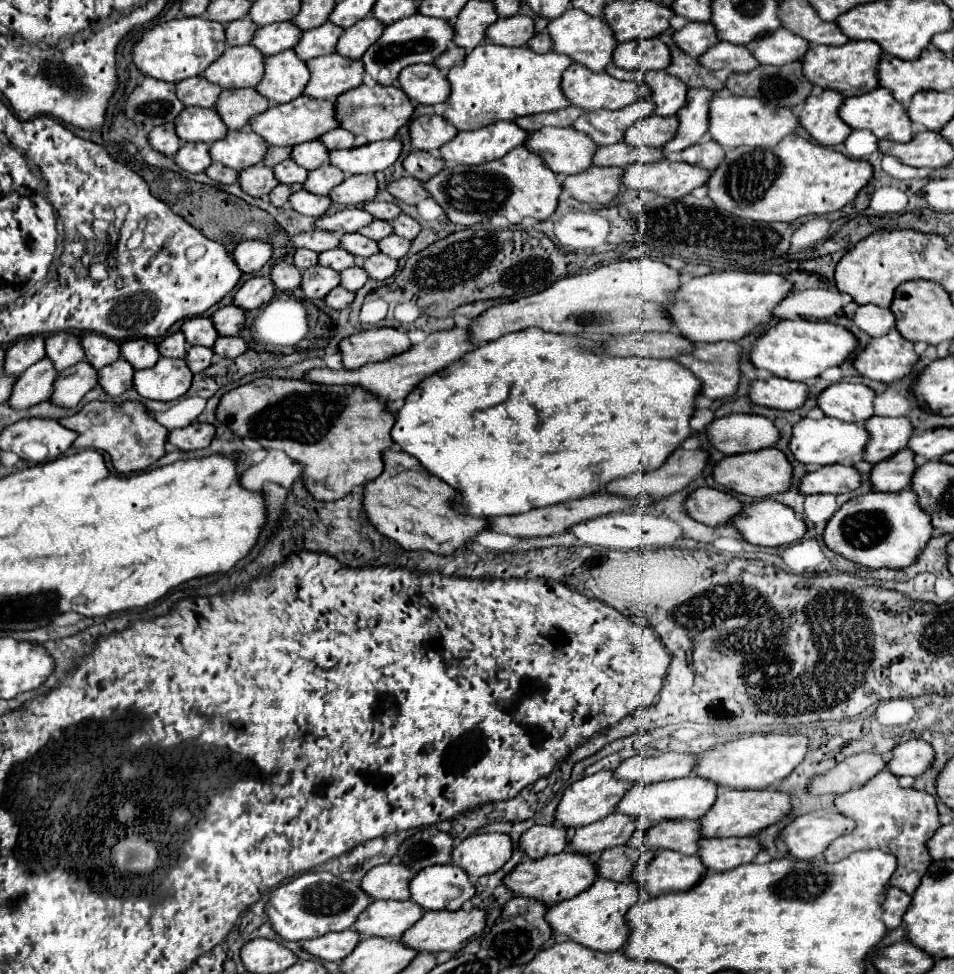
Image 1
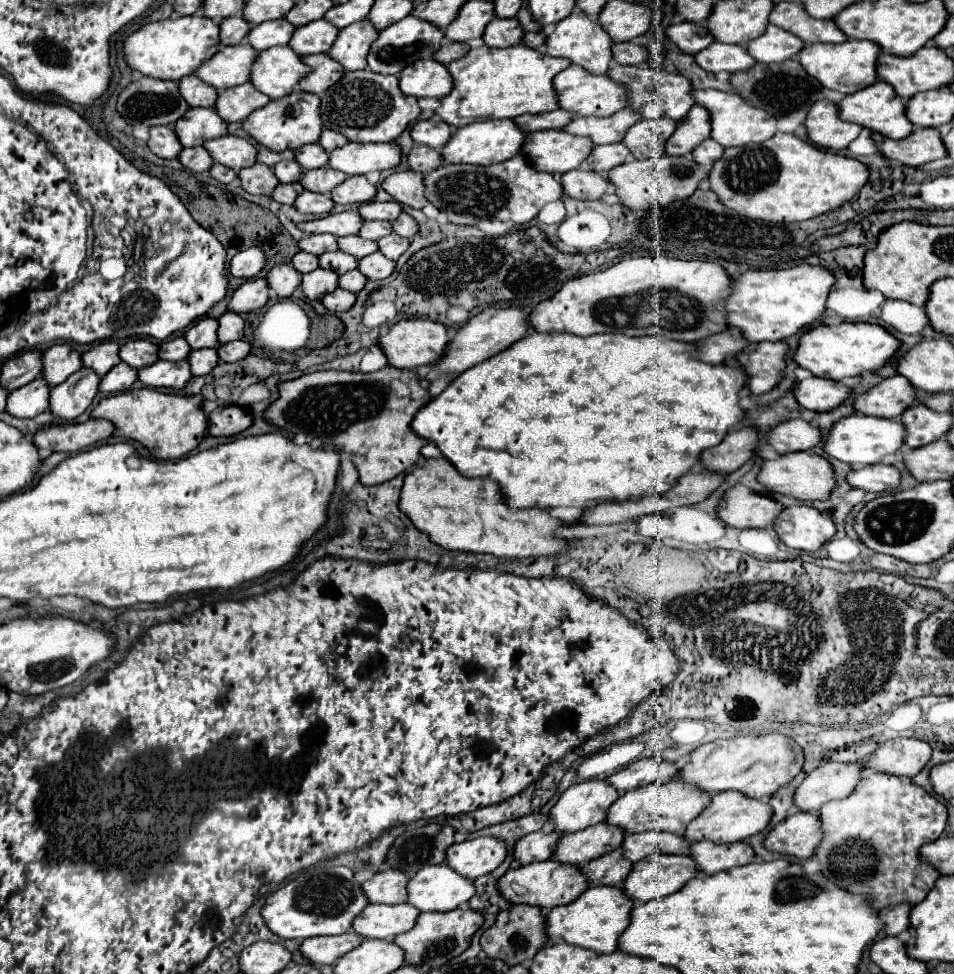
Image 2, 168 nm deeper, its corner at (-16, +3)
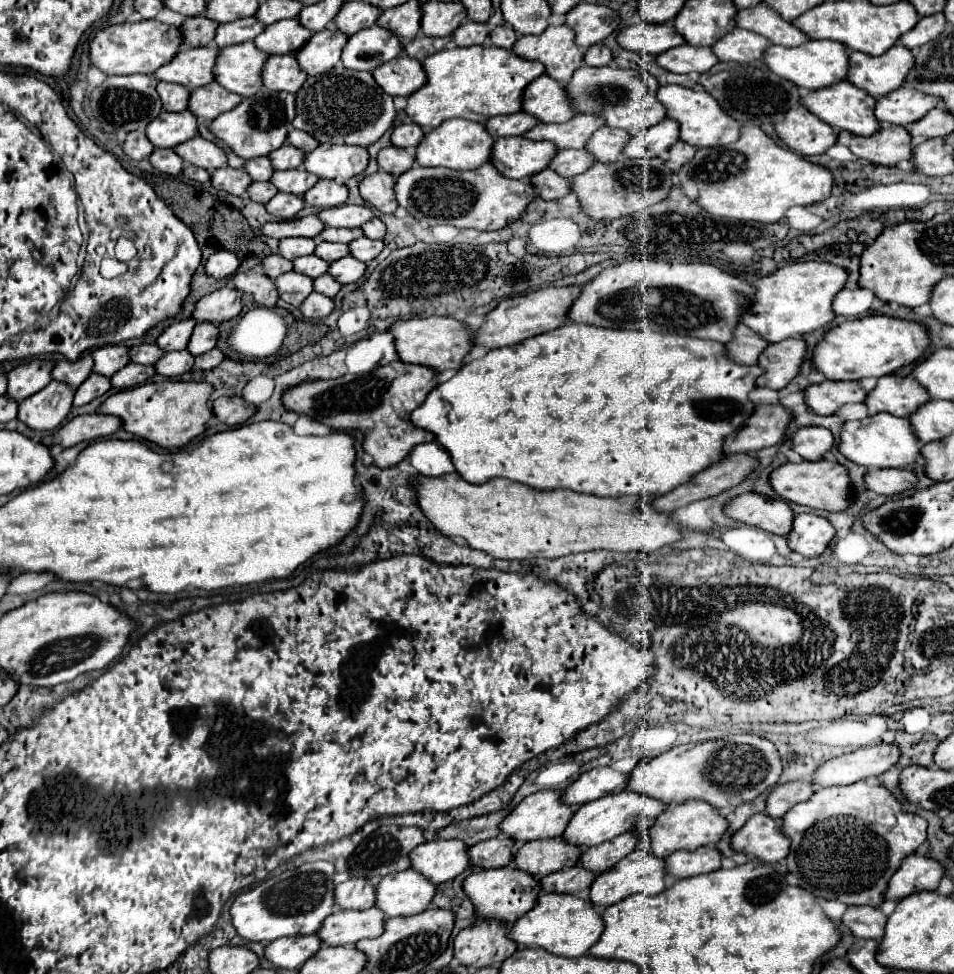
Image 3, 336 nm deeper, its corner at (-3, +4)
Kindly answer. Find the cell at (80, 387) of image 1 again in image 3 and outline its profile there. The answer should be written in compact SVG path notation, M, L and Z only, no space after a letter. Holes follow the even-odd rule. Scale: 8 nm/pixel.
M51 381L45 389L19 403L17 419L35 431L55 429L67 417L73 405L73 395L73 387Z

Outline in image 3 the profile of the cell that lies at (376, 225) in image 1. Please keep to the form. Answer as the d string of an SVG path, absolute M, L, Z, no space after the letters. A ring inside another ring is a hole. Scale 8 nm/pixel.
M327 227L327 229L323 229L319 239L321 241L331 241L331 243L351 243L353 239L359 239L361 235L363 235L361 229L335 229L335 227Z

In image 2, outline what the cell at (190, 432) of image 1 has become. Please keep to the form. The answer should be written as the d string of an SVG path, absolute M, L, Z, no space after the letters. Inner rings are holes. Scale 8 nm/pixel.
M220 406L208 416L210 436L236 436L252 424L250 412L240 406Z

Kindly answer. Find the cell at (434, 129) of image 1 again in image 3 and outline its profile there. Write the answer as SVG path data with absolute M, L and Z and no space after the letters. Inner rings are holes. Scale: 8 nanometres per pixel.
M405 123L405 125L399 125L399 127L393 129L393 133L391 133L391 145L401 147L401 149L411 149L411 147L419 145L423 135L425 133L421 131L419 125Z

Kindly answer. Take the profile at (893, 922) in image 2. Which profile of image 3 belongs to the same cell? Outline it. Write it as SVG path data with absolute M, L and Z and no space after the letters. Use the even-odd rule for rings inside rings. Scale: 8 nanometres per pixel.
M863 905L863 907L849 907L843 913L841 921L853 933L853 937L879 941L883 937L887 915L875 907Z

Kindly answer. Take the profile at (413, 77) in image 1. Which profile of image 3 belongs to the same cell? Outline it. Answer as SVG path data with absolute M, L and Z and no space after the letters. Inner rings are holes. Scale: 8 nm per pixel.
M399 55L395 57L395 61L387 61L379 65L379 69L373 71L373 77L377 85L391 97L397 97L397 95L407 97L415 93L427 79L421 63L407 55Z

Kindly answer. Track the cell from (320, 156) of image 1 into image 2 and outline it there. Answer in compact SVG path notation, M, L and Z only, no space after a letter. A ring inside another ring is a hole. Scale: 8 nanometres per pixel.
M316 142L316 144L304 144L296 150L296 162L304 166L306 170L328 166L328 152Z

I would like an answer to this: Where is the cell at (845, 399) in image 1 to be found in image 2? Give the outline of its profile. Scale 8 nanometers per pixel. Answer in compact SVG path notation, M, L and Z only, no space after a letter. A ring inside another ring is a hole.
M896 374L858 394L854 400L854 410L866 416L898 418L914 398L912 384L904 376Z

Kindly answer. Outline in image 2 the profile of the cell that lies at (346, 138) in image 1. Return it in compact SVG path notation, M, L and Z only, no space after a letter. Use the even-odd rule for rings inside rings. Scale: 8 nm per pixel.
M324 130L324 134L318 140L318 144L324 146L328 152L344 146L346 142L348 142L348 138L344 138L344 134L336 134L336 130Z

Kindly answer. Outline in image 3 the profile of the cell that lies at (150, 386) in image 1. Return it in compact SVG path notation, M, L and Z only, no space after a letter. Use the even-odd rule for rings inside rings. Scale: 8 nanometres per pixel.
M129 363L123 369L119 369L119 373L115 373L111 377L111 387L113 389L131 389L131 387L137 387L137 385L145 383L153 375L155 375L155 369L151 365Z

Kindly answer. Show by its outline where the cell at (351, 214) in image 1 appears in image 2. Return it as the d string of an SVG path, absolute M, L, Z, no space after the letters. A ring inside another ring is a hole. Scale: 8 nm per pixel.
M348 210L342 214L328 214L324 218L302 222L300 228L308 234L330 232L340 238L340 236L348 236L348 234L358 234L362 224L364 224L364 220L360 218L360 214L356 214L356 210Z

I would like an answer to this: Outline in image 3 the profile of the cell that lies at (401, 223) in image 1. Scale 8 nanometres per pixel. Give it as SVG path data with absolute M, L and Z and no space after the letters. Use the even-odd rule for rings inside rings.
M373 217L367 223L363 223L361 229L363 229L363 235L369 237L369 239L383 239L383 235L385 235L385 225L377 217Z

